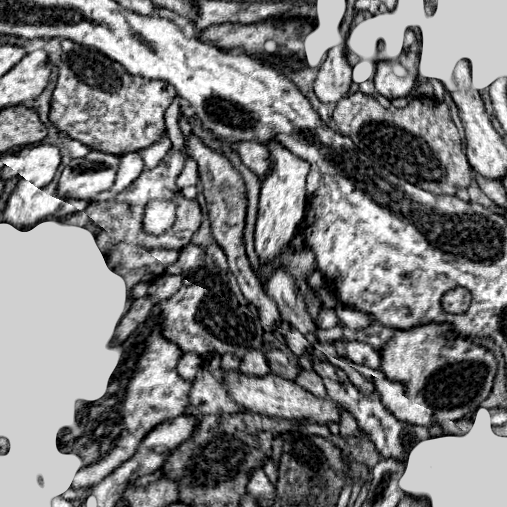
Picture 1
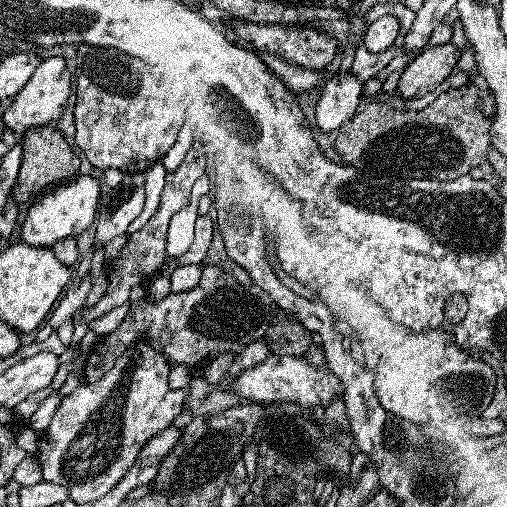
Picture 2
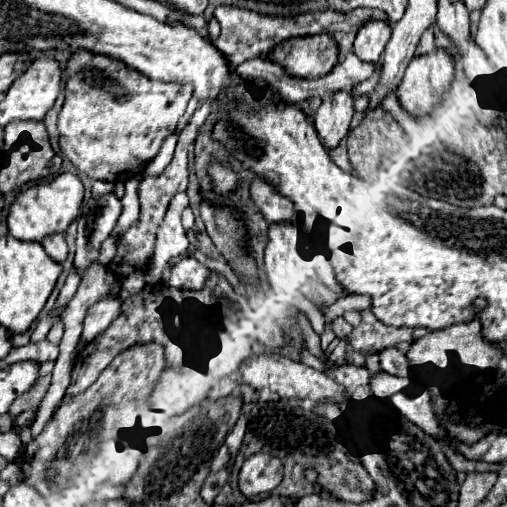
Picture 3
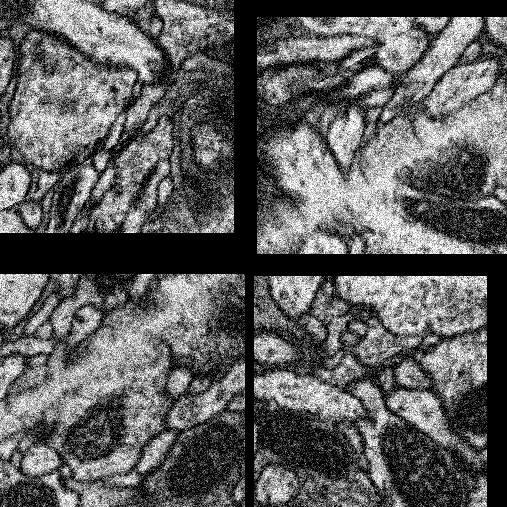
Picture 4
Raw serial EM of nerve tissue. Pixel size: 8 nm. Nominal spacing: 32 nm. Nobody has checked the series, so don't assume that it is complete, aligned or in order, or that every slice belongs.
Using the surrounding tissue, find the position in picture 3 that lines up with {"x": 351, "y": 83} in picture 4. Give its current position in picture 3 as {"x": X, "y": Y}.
{"x": 336, "y": 74}

